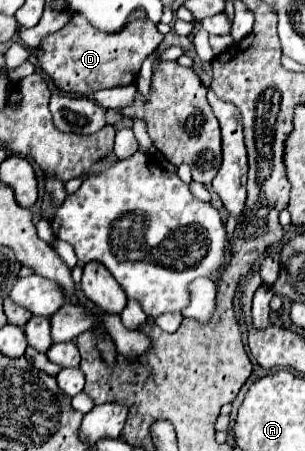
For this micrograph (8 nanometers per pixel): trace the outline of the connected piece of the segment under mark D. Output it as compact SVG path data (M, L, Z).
M74 16L62 30L46 34L40 40L38 44L40 54L36 58L40 68L54 80L58 90L70 92L70 94L86 94L86 92L96 92L100 88L116 88L116 86L132 84L140 72L142 62L160 46L162 40L164 36L158 32L156 24L152 22L130 22L120 32L108 34L108 32L96 30L88 20L82 20L82 16Z

